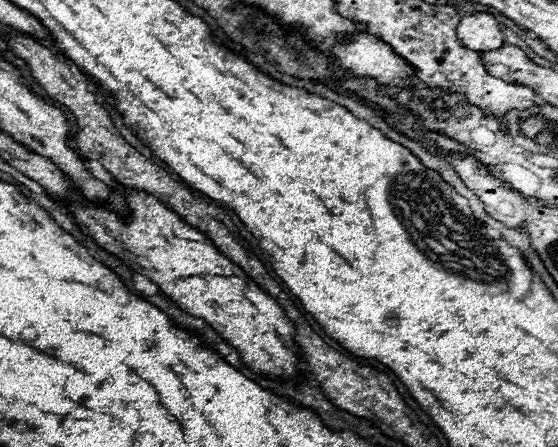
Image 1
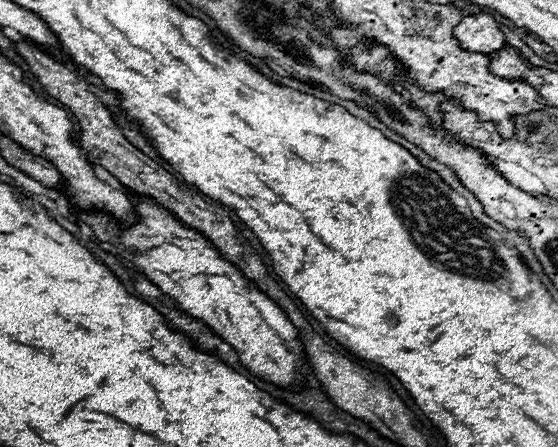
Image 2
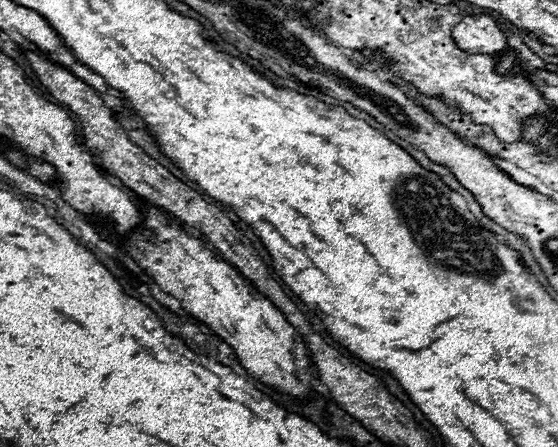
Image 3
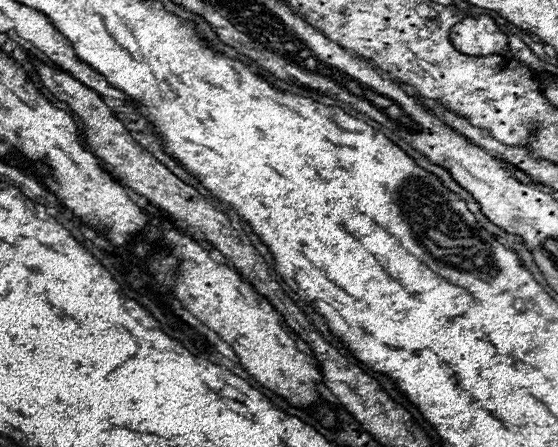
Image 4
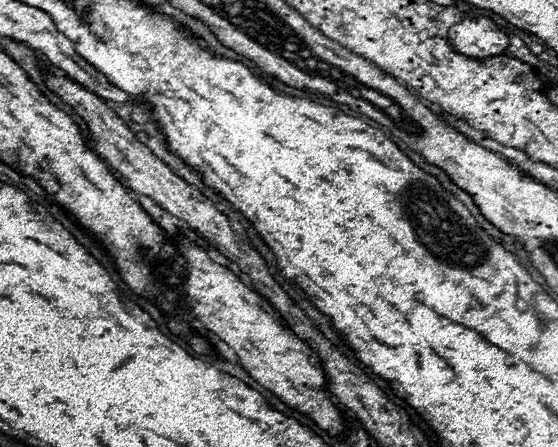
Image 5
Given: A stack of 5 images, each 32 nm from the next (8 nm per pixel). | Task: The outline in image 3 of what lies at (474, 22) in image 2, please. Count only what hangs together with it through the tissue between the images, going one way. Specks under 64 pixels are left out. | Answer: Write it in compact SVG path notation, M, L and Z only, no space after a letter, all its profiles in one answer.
M464 16L458 26L452 28L452 40L468 54L498 54L506 50L506 36L498 30L492 16Z

